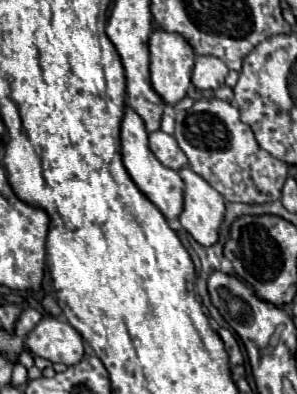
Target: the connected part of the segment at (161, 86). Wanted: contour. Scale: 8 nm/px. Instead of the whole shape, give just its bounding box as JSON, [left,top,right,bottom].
[149,28,195,106]

